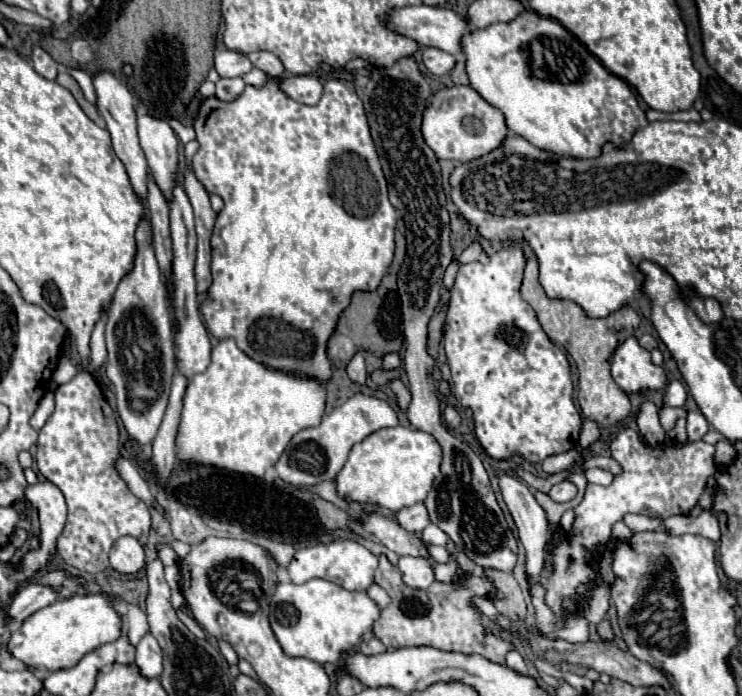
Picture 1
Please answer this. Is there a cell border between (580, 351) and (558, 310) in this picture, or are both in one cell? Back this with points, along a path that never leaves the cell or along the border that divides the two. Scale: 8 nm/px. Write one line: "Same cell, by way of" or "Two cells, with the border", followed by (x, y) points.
Same cell, by way of (573, 330)

